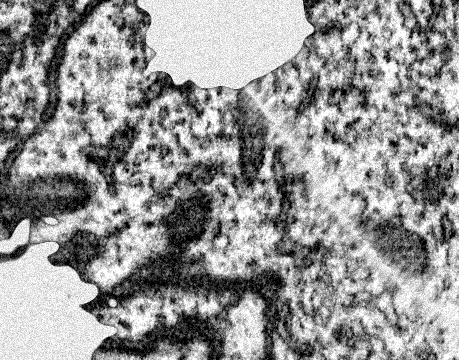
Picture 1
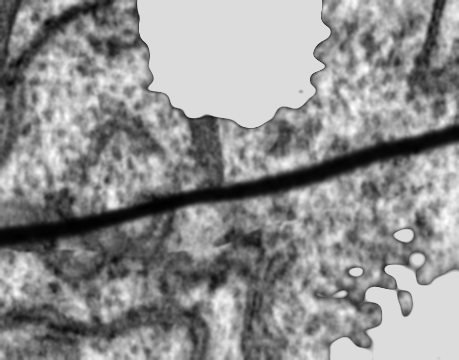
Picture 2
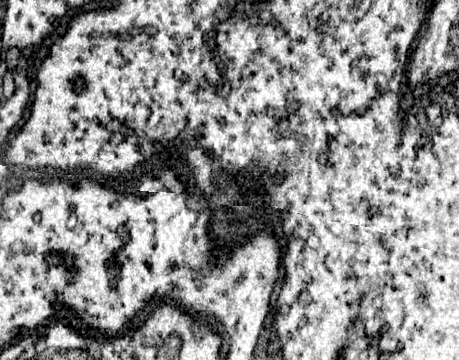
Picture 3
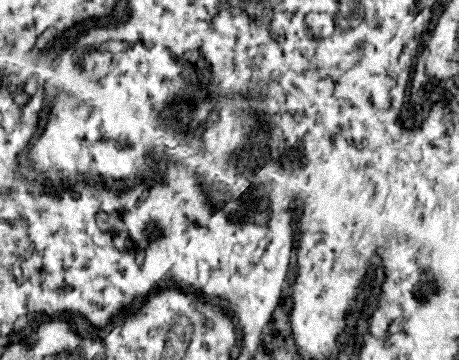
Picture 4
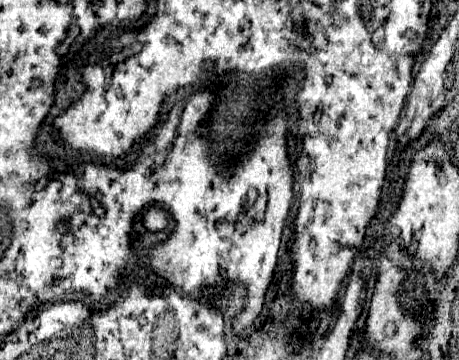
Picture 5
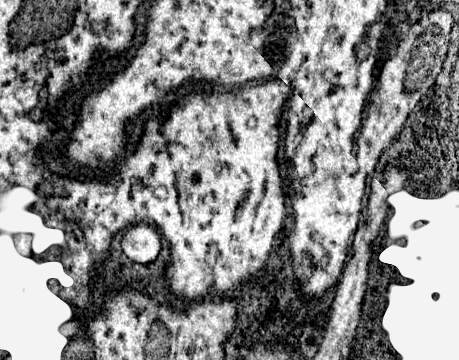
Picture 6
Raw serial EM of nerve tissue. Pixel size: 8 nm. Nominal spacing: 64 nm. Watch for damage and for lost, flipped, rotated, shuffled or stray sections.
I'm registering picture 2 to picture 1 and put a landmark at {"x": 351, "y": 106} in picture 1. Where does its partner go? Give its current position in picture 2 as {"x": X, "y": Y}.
{"x": 319, "y": 148}

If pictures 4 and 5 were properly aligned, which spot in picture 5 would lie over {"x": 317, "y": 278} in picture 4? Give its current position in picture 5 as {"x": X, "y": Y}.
{"x": 301, "y": 284}

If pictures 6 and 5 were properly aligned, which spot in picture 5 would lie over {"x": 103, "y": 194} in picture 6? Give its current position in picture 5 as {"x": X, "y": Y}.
{"x": 119, "y": 170}

